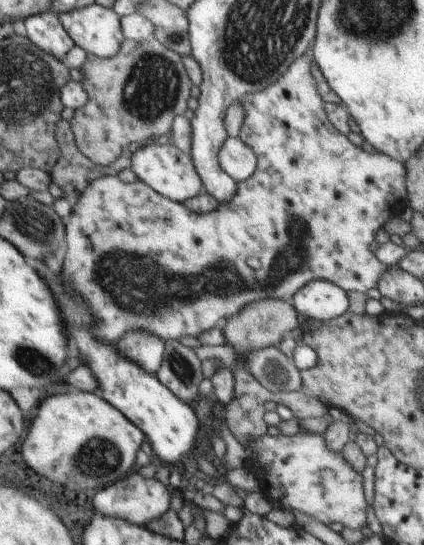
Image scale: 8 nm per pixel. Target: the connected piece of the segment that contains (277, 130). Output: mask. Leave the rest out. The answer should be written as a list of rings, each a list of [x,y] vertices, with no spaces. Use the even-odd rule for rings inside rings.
[[[304,55],[287,69],[287,72],[267,89],[256,93],[249,93],[241,98],[241,105],[245,112],[243,125],[238,138],[243,141],[254,153],[257,159],[253,175],[246,181],[237,182],[237,194],[227,204],[219,204],[218,209],[210,213],[197,214],[183,203],[173,202],[163,195],[151,190],[140,180],[133,184],[121,181],[118,176],[102,176],[95,179],[83,194],[73,201],[72,213],[68,218],[66,227],[67,253],[63,257],[63,267],[60,275],[69,290],[82,300],[94,320],[90,326],[94,330],[94,339],[104,345],[111,346],[119,342],[127,333],[146,332],[155,335],[163,342],[177,341],[190,335],[197,338],[203,332],[218,328],[231,317],[240,313],[248,304],[267,299],[279,299],[291,302],[292,296],[307,283],[316,280],[331,281],[345,292],[355,291],[366,293],[370,289],[377,289],[378,279],[390,266],[377,260],[375,249],[376,232],[386,222],[399,216],[408,208],[408,192],[406,191],[406,167],[403,163],[389,158],[387,155],[367,153],[361,146],[355,146],[349,139],[341,134],[329,121],[324,109],[324,101],[318,93],[316,82],[311,74],[311,63]]]

